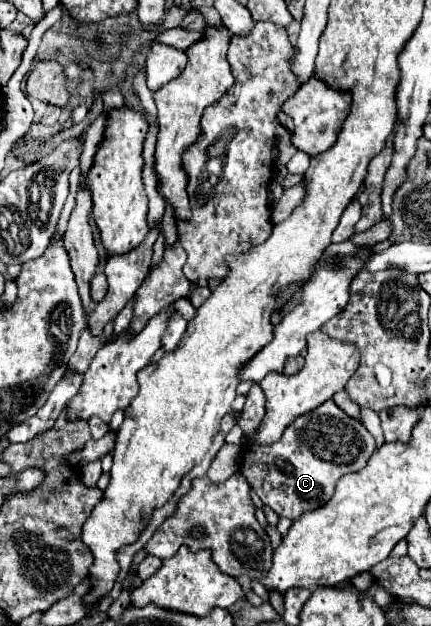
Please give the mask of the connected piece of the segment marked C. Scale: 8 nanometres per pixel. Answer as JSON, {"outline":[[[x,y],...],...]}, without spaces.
{"outline":[[[327,401],[319,407],[319,417],[301,417],[299,429],[287,429],[273,447],[247,447],[241,457],[241,473],[265,505],[279,517],[295,521],[305,511],[327,503],[335,493],[337,481],[347,473],[361,471],[375,449],[375,437],[365,425],[349,417],[333,401]]]}

